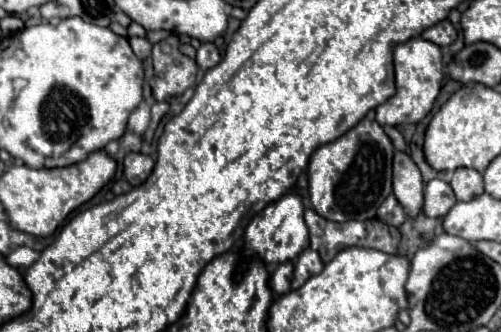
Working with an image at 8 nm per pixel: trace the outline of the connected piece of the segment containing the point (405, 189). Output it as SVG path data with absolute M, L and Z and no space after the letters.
M394 152L394 196L408 216L416 216L424 202L424 182L418 166L406 152Z

